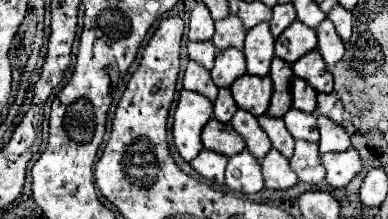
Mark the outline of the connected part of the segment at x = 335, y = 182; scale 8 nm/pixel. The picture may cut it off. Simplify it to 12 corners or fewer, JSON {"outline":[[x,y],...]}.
{"outline":[[358,151],[322,155],[330,189],[346,187],[362,169]]}

